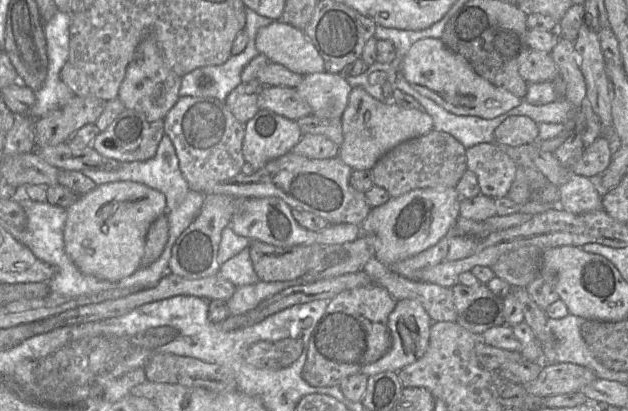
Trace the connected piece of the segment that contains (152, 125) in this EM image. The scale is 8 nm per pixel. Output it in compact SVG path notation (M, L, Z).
M125 109L117 118L93 140L91 147L106 158L128 163L153 158L164 136L164 121L150 120L144 113Z

